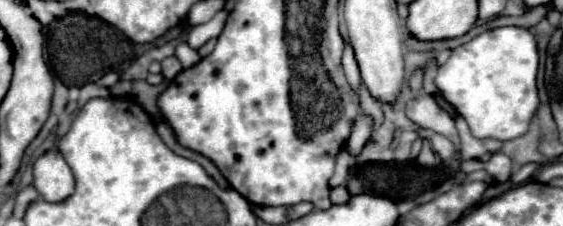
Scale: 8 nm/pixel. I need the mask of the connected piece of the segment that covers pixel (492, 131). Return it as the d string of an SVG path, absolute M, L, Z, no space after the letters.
M498 27L456 47L450 59L438 67L434 83L446 101L468 121L474 137L508 141L524 135L536 113L536 73L538 49L534 35L522 27Z

